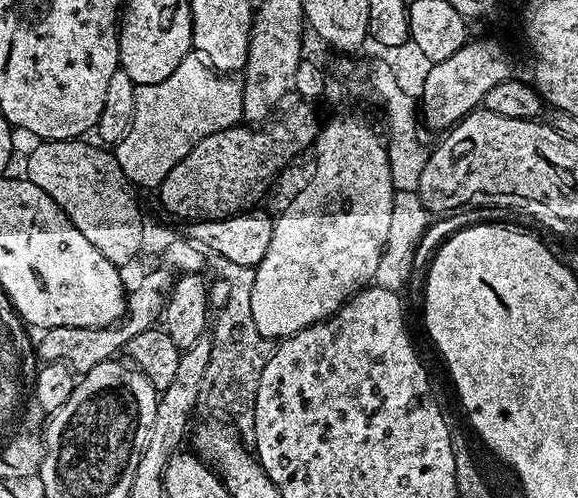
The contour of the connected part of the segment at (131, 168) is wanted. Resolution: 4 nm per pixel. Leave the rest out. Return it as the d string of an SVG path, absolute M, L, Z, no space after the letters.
M189 52L162 80L162 84L136 87L134 120L128 135L115 143L114 155L133 187L158 188L162 180L206 136L241 125L243 85L235 77L213 70L199 53Z

